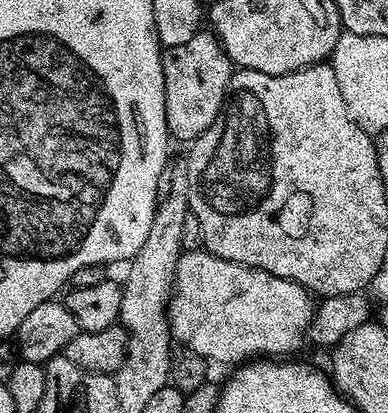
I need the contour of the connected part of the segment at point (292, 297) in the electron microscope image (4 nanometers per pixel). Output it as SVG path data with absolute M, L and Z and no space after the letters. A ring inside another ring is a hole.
M185 251L182 252L177 264L177 274L173 280L173 295L169 298L169 335L180 348L195 351L195 355L203 355L210 362L218 361L221 365L236 367L250 359L281 359L286 355L297 355L304 345L307 345L309 325L313 322L315 312L315 297L309 290L304 289L299 283L291 279L279 279L279 275L271 275L262 269L240 265L227 259L219 259L208 251Z

